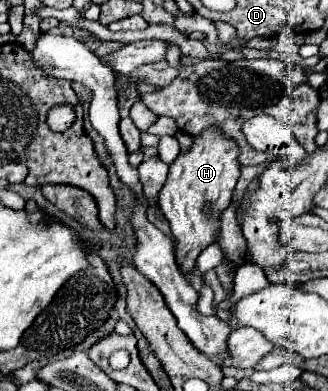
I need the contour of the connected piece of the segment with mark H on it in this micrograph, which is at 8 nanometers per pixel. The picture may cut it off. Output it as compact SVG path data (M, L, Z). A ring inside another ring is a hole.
M216 128L204 130L200 136L194 136L194 144L188 152L182 152L174 164L170 164L168 180L160 190L158 206L166 220L170 222L172 236L176 240L176 264L182 274L192 274L200 252L218 242L220 234L220 216L230 206L230 198L240 176L238 164L238 146L234 140L216 134ZM210 208L210 216L204 210Z

